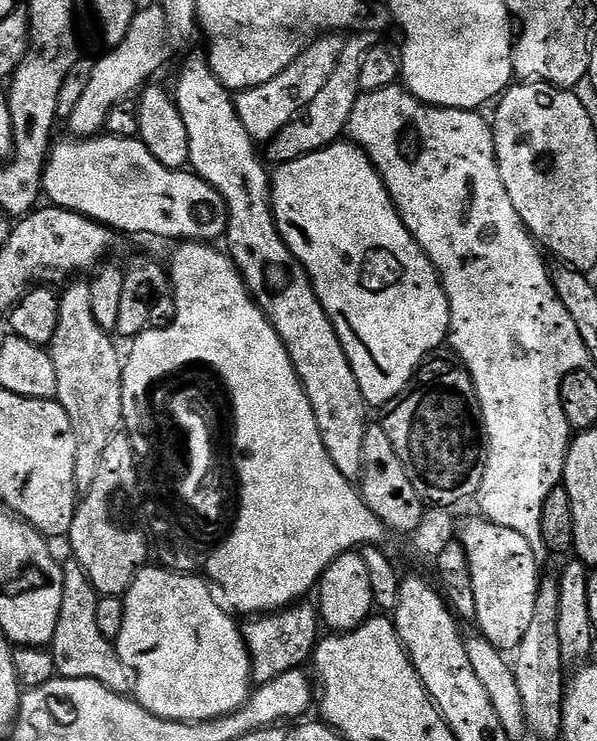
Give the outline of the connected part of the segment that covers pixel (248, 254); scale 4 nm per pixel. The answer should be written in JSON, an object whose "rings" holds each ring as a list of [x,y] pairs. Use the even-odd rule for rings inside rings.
{"rings":[[[207,59],[192,60],[181,70],[180,77],[176,80],[174,99],[182,114],[182,122],[186,122],[186,134],[190,138],[188,164],[191,171],[203,178],[211,188],[218,190],[218,194],[224,199],[228,211],[226,250],[236,264],[236,269],[239,270],[248,293],[252,295],[257,306],[264,311],[265,318],[270,322],[270,326],[274,326],[278,338],[290,354],[300,384],[304,387],[306,398],[314,410],[314,418],[322,434],[322,446],[326,446],[326,454],[330,454],[330,462],[338,466],[338,470],[347,480],[359,481],[362,470],[362,438],[370,423],[368,417],[370,408],[364,402],[364,395],[358,386],[358,378],[354,378],[354,370],[346,358],[346,350],[342,350],[342,342],[322,302],[316,296],[316,291],[312,289],[312,280],[286,246],[282,234],[278,234],[270,201],[270,172],[262,163],[261,155],[259,158],[256,154],[257,141],[252,139],[246,126],[242,126],[242,120],[238,118],[236,104],[229,89],[225,88],[224,83],[209,68]]]}

